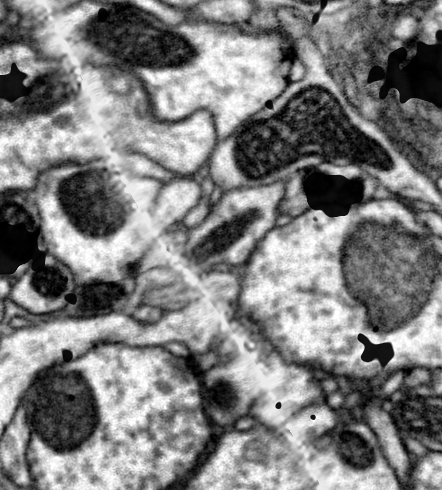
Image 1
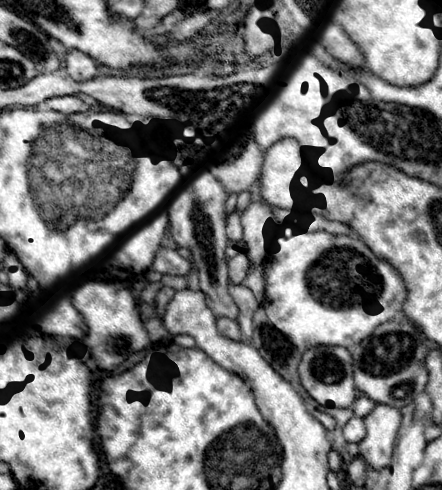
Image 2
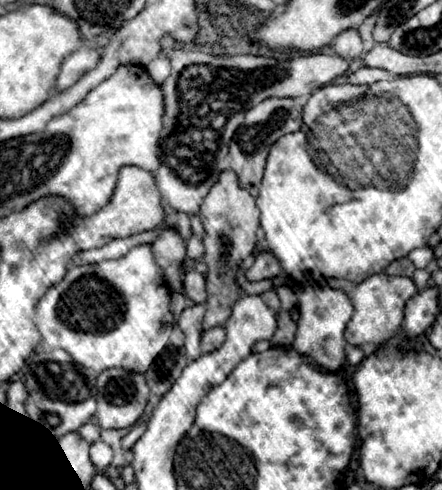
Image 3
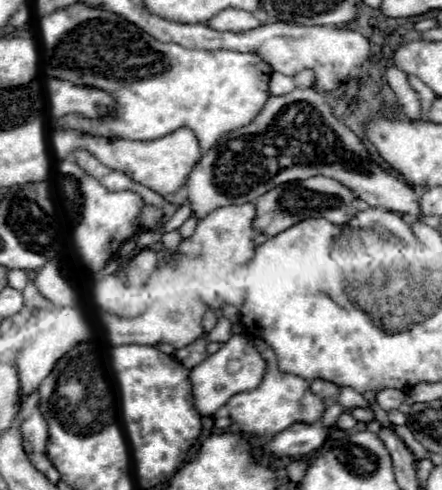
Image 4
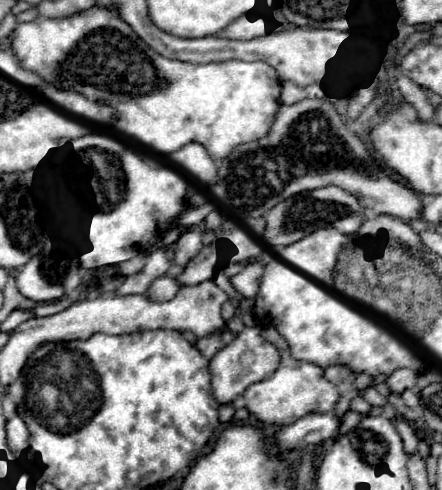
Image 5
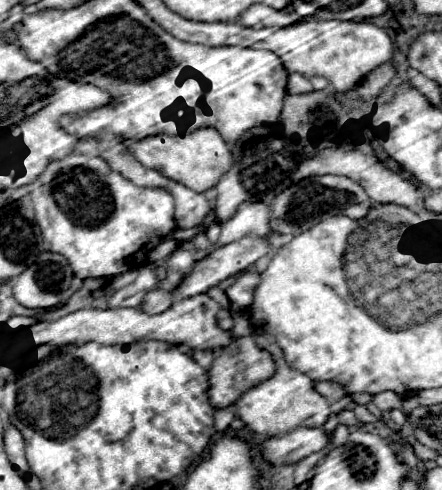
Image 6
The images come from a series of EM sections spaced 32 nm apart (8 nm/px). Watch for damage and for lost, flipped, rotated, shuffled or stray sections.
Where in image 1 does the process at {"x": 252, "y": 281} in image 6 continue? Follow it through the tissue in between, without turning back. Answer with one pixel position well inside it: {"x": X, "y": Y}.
{"x": 227, "y": 286}

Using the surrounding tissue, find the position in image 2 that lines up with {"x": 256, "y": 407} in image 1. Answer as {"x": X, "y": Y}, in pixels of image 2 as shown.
{"x": 79, "y": 329}

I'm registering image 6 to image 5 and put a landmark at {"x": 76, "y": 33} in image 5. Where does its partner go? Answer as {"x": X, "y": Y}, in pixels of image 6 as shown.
{"x": 83, "y": 22}

